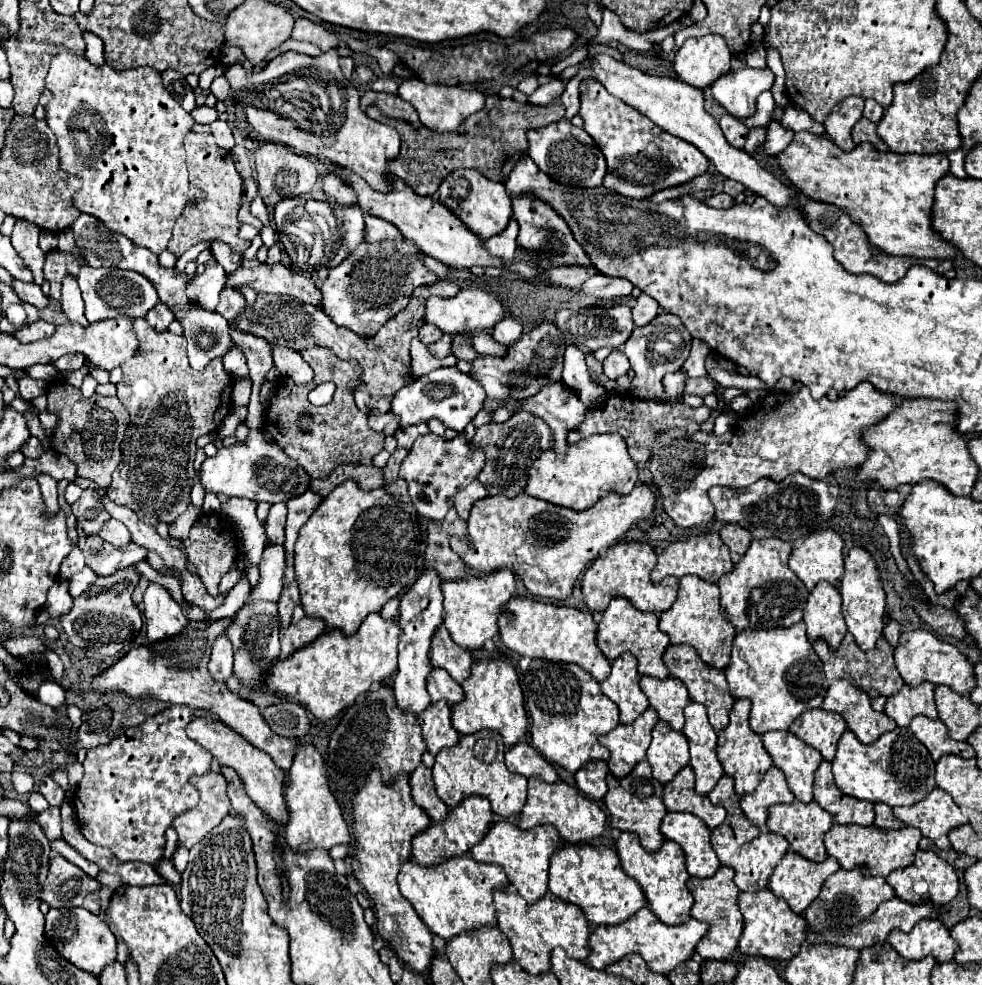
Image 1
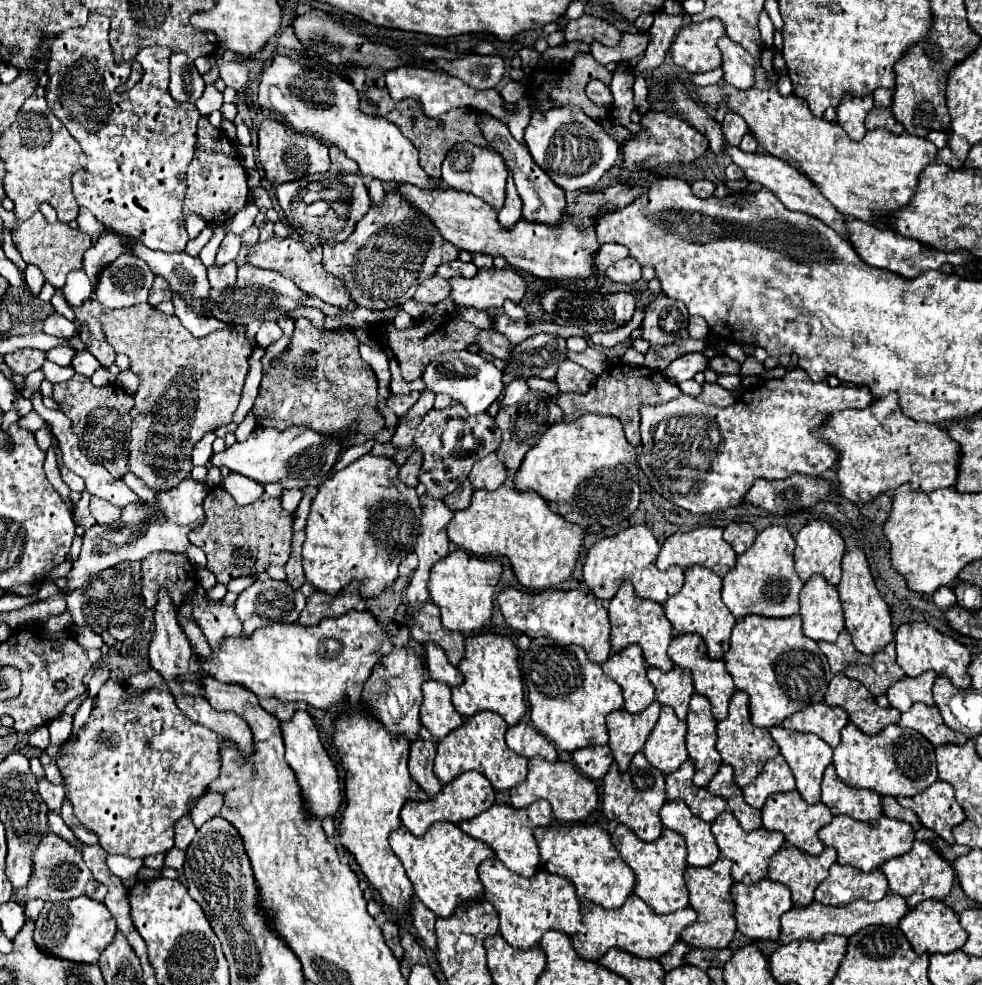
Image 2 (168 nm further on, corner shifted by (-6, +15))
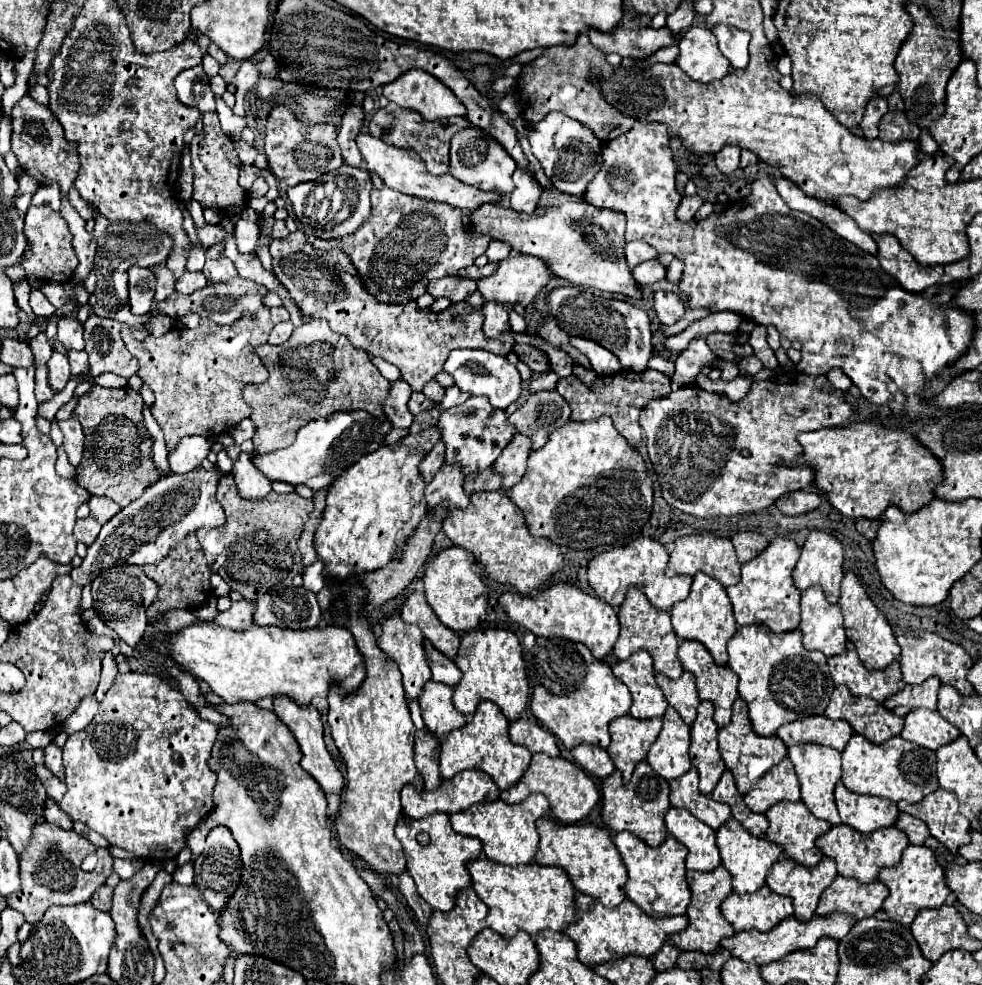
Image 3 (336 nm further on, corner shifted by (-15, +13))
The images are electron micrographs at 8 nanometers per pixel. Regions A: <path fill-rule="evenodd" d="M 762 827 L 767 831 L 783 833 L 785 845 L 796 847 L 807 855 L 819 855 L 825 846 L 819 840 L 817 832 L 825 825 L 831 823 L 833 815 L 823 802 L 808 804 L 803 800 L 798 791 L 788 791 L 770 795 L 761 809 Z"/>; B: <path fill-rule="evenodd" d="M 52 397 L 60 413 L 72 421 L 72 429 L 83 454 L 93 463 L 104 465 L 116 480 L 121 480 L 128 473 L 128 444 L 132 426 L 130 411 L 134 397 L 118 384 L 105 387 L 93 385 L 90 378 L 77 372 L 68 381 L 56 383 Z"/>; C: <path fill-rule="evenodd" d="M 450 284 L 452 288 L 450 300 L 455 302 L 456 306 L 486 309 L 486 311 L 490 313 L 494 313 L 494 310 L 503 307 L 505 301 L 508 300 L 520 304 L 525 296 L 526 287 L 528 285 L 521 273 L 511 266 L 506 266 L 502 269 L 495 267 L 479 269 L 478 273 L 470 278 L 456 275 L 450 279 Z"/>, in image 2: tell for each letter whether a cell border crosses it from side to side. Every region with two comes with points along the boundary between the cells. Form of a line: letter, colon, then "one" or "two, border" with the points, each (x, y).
A: one
B: one
C: one

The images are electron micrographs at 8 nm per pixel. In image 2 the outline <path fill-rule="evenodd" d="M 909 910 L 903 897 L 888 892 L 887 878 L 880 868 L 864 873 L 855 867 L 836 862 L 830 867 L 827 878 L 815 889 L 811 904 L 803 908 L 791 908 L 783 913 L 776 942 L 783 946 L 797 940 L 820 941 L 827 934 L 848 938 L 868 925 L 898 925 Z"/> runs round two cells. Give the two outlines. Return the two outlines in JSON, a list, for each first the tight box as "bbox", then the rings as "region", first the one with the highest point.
[{"bbox":[814,862,887,906],"region":[[[836,862],[830,867],[827,878],[815,889],[814,901],[827,906],[842,906],[858,899],[880,901],[887,893],[887,878],[880,868],[864,873]]]},{"bbox":[776,893,909,946],"region":[[[887,893],[880,901],[868,902],[862,899],[851,901],[851,904],[842,906],[827,906],[812,901],[803,908],[791,908],[781,916],[781,931],[776,942],[783,946],[797,940],[820,941],[827,934],[842,935],[843,937],[851,937],[859,932],[859,929],[868,927],[868,925],[898,925],[902,917],[909,912],[907,902],[900,895]]]}]

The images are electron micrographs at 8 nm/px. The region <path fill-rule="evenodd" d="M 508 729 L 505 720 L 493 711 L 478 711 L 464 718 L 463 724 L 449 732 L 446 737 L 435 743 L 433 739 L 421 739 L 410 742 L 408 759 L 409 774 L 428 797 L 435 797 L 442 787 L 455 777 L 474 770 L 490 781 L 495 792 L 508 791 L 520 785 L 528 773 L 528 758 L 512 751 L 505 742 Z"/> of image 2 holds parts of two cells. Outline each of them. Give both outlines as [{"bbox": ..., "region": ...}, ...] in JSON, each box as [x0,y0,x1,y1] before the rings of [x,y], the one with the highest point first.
[{"bbox":[434,711,528,792],"region":[[[478,711],[475,715],[464,718],[462,725],[437,743],[434,772],[441,784],[453,781],[465,771],[474,770],[490,781],[495,792],[508,791],[520,785],[527,777],[528,758],[508,747],[505,742],[507,729],[505,720],[493,711]]]},{"bbox":[408,739,442,797],"region":[[[421,739],[410,742],[408,759],[409,774],[428,797],[435,797],[442,787],[434,772],[434,757],[437,752],[437,743],[433,739]]]}]

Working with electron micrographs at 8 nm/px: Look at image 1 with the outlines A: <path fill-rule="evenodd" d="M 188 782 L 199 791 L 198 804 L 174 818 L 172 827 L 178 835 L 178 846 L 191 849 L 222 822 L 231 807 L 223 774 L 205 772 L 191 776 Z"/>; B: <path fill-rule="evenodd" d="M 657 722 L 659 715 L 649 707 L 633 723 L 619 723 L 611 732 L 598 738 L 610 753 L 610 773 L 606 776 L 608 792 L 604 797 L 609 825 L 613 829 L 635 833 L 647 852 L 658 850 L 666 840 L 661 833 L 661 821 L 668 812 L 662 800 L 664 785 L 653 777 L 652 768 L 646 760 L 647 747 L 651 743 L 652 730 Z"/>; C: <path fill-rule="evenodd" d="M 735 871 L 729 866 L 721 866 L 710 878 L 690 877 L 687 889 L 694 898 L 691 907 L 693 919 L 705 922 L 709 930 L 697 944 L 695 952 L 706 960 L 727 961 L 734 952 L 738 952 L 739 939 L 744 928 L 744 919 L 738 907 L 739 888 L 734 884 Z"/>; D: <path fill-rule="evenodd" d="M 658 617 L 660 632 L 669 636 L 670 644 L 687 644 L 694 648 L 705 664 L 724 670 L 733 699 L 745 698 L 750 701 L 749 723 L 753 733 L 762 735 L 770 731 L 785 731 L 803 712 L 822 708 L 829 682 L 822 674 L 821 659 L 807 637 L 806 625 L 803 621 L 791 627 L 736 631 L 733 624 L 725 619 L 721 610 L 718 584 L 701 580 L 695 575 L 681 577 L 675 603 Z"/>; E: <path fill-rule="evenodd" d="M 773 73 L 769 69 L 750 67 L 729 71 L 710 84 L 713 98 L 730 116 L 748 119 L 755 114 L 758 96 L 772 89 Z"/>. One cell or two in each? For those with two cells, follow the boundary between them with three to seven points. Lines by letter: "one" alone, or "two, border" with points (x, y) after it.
A: one
B: two, border (645, 760), (642, 759), (622, 777), (610, 773)
C: one
D: two, border (738, 631), (732, 640), (730, 655), (724, 669)
E: one

